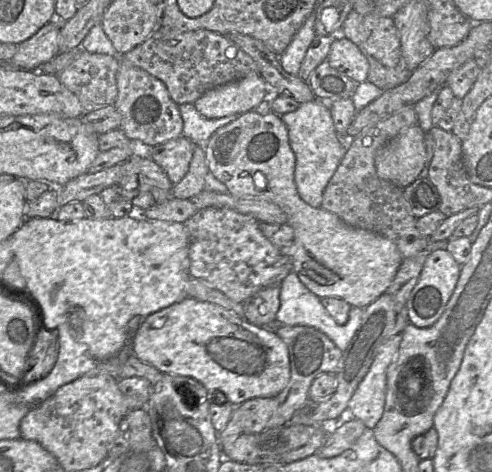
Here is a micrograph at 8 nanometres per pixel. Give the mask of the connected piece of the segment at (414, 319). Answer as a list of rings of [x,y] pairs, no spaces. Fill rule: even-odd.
[[[446,249],[427,253],[419,279],[406,302],[409,323],[418,328],[428,328],[440,318],[454,291],[460,269],[461,266]]]

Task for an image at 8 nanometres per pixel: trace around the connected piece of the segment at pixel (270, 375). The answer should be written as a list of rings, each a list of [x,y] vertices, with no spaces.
[[[187,297],[182,301],[174,303],[166,308],[163,308],[155,313],[150,314],[137,330],[133,339],[133,355],[141,361],[150,364],[163,374],[172,374],[177,376],[191,377],[199,381],[207,390],[211,403],[213,402],[213,395],[216,391],[223,392],[227,399],[227,403],[234,406],[239,406],[243,402],[253,398],[270,398],[276,397],[287,386],[290,380],[290,359],[287,345],[275,333],[271,327],[258,327],[249,323],[246,319],[239,317],[234,312],[226,310],[222,306],[213,303],[199,301],[197,299]]]

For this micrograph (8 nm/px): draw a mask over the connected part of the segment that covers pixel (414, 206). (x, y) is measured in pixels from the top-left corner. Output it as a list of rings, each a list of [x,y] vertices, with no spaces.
[[[428,177],[417,178],[413,183],[406,186],[403,191],[405,192],[406,201],[411,206],[411,213],[416,218],[440,211],[440,194]]]

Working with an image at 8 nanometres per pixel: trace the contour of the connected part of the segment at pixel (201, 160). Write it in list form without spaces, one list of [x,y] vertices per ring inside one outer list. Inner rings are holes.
[[[196,144],[193,156],[190,162],[188,172],[184,178],[177,184],[173,185],[173,196],[178,199],[192,199],[205,189],[205,176],[209,172],[205,156],[204,144]]]

